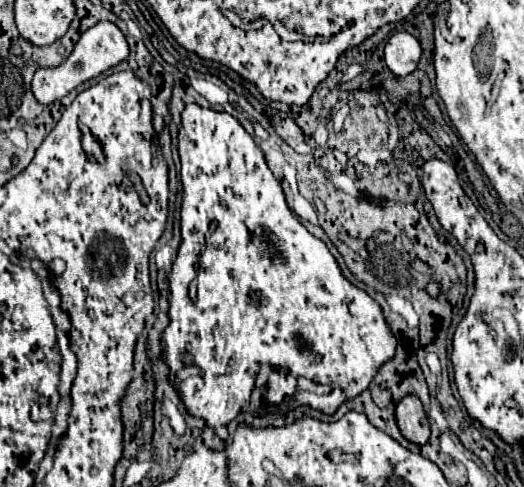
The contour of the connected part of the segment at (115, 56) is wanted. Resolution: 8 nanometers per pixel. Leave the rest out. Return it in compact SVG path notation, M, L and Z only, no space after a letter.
M97 22L95 26L91 26L89 30L85 30L77 42L77 46L73 48L73 56L69 56L61 66L57 68L43 68L37 70L35 78L33 78L33 94L41 104L51 104L59 98L63 98L65 94L69 94L75 86L87 82L93 78L93 60L101 60L101 70L109 70L113 66L117 66L119 62L123 62L129 54L129 46L127 40L123 36L123 32L113 24L113 22Z

